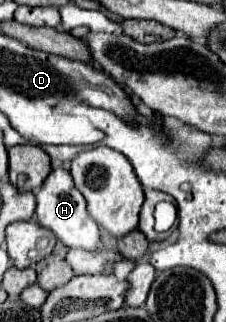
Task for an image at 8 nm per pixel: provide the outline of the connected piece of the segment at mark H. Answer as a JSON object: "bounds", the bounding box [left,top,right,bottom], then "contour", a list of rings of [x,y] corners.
{"bounds":[36,168,100,250],"contour":[[[52,168],[48,178],[44,180],[42,188],[36,192],[36,218],[38,222],[52,230],[60,242],[64,242],[70,248],[84,248],[84,250],[96,250],[100,248],[100,232],[98,224],[86,210],[84,196],[76,190],[72,176],[66,168]]]}

